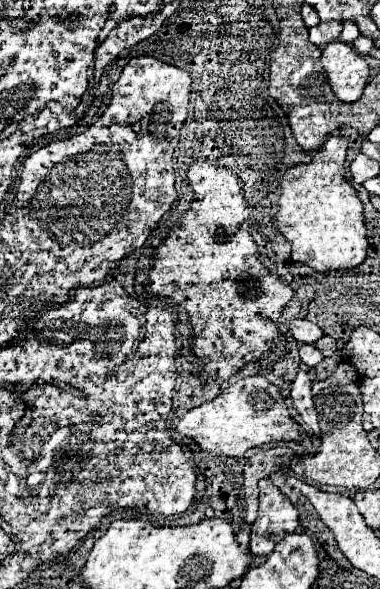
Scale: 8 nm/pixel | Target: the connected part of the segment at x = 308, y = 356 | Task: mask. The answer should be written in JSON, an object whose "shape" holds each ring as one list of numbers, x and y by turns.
{"shape":[[301,346,299,348,299,356,301,360,307,364,307,366,317,366,321,360,323,360,323,354,315,348,315,346]]}

